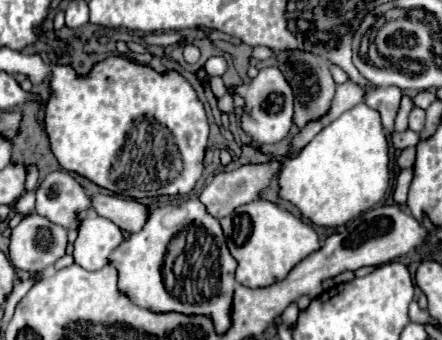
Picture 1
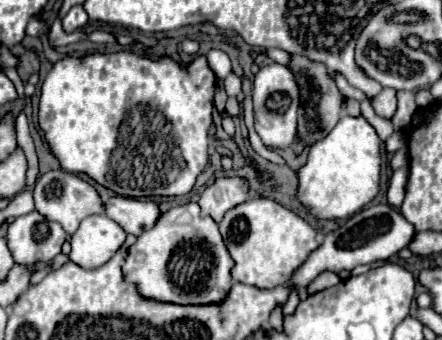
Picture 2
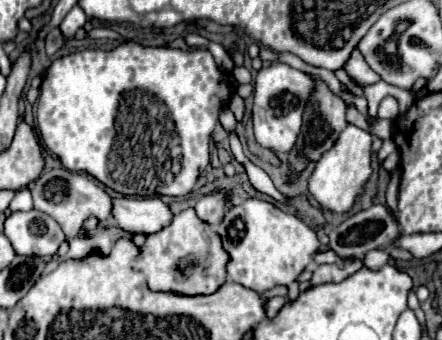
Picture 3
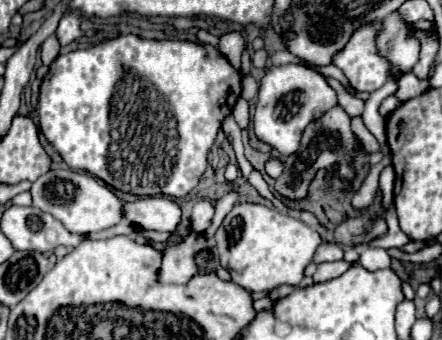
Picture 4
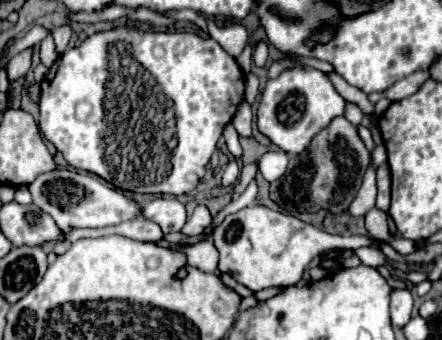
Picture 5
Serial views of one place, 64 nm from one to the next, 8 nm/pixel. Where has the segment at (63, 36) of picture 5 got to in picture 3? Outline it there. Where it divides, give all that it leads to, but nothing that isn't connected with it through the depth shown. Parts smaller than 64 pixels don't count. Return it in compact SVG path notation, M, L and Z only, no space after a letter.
M74 6L74 8L66 14L66 18L62 20L60 30L62 30L62 34L64 34L66 38L72 38L74 32L76 32L78 28L84 26L84 22L86 22L86 14L84 14L84 10L82 10L80 6Z

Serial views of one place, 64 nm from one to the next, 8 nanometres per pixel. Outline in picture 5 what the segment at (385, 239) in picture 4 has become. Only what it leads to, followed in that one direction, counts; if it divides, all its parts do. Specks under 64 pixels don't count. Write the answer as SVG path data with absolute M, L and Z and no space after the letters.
M262 204L246 206L234 214L228 214L222 224L212 232L214 246L220 254L220 272L230 272L234 280L254 292L272 286L292 286L302 280L306 266L322 252L330 248L358 250L368 247L368 236L332 236L314 228L294 216L274 212Z

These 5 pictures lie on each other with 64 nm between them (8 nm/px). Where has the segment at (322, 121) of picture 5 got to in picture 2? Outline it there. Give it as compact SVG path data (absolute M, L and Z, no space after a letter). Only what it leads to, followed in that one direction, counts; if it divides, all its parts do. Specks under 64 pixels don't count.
M270 64L260 68L252 84L254 102L254 130L268 148L288 148L296 134L296 110L298 110L298 84L294 74L282 64Z

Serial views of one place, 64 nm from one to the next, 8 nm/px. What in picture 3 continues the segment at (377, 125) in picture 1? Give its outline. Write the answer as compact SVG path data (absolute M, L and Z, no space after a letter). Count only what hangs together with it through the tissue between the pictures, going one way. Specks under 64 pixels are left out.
M346 124L344 132L340 132L332 148L324 150L320 154L320 160L316 160L314 172L308 178L308 192L324 210L344 214L352 210L356 198L364 194L370 176L372 176L372 134L354 124Z

